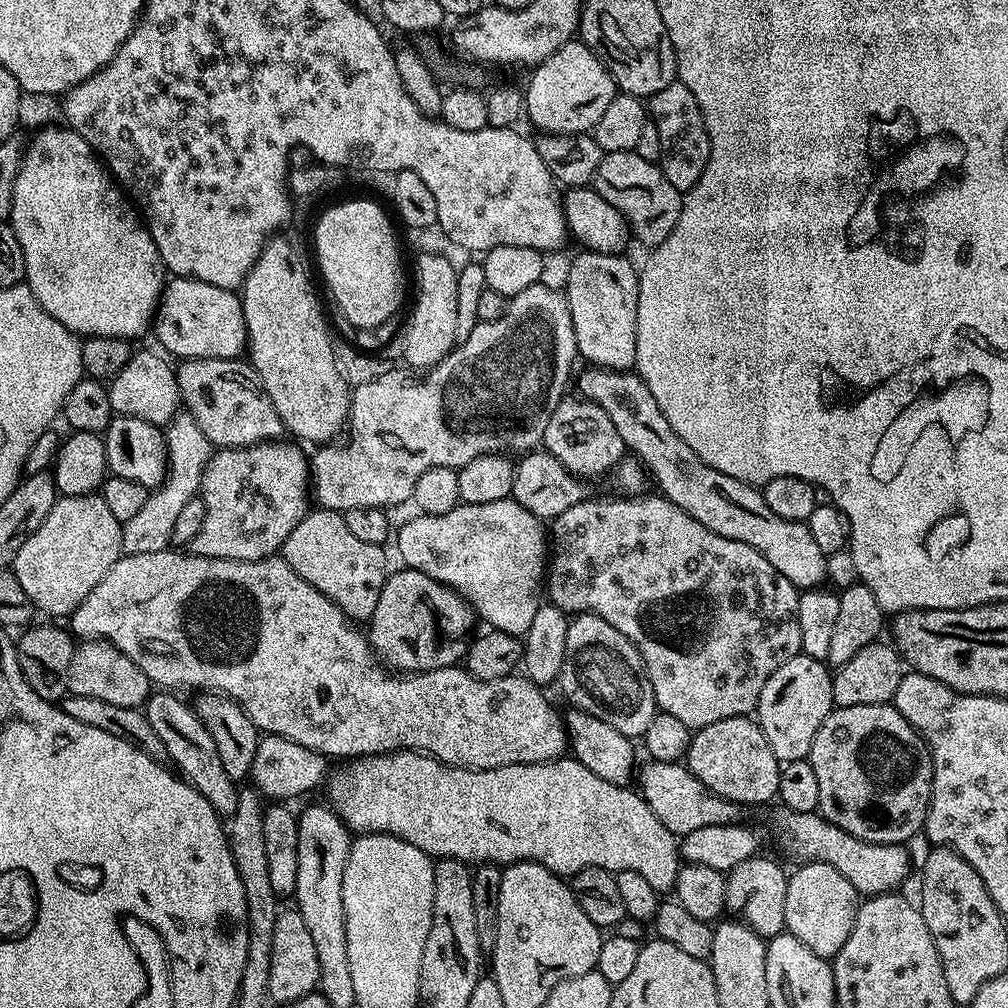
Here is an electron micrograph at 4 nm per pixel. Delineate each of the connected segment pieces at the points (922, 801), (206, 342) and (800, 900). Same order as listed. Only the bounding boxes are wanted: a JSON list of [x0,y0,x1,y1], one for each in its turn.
[[807,703,932,844],[154,276,246,360],[785,862,858,958]]

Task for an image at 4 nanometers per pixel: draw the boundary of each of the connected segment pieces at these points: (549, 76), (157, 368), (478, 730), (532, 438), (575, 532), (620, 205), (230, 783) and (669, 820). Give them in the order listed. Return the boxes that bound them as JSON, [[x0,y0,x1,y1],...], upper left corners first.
[[524,39,618,134],[107,351,182,426],[70,550,568,768],[310,282,578,513],[546,494,802,730],[594,151,683,246],[142,690,238,818],[638,760,738,838]]

